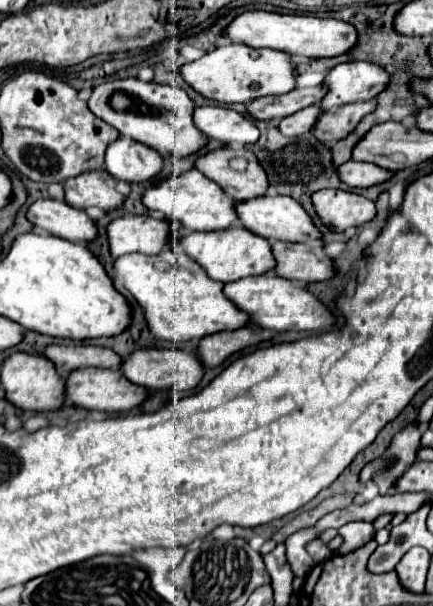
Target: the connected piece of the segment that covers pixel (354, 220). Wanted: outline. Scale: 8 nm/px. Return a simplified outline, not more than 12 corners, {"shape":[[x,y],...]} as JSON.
{"shape":[[344,190],[312,194],[320,222],[334,232],[376,214],[372,200]]}

